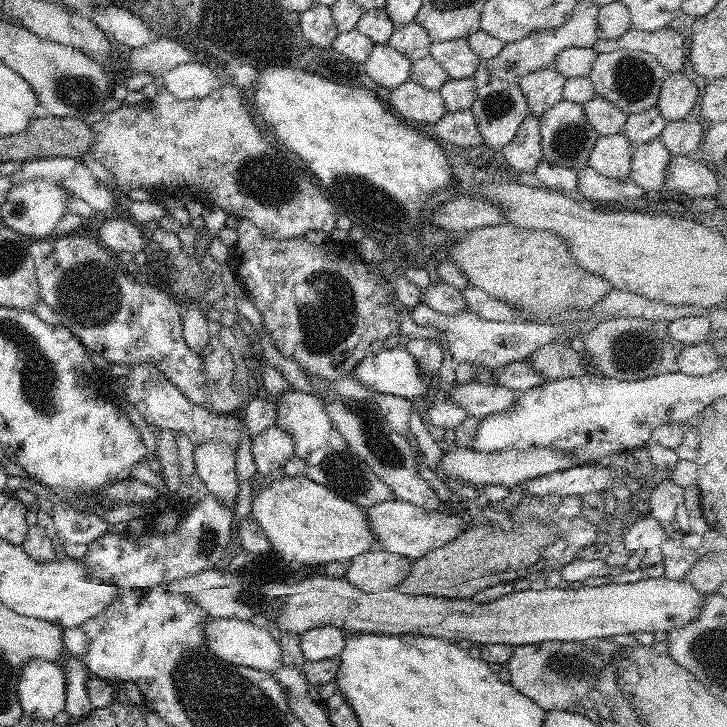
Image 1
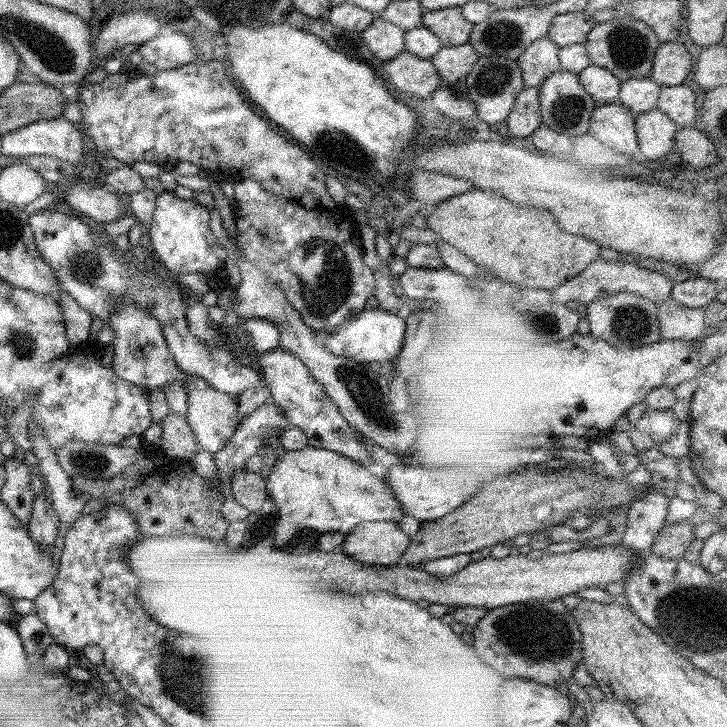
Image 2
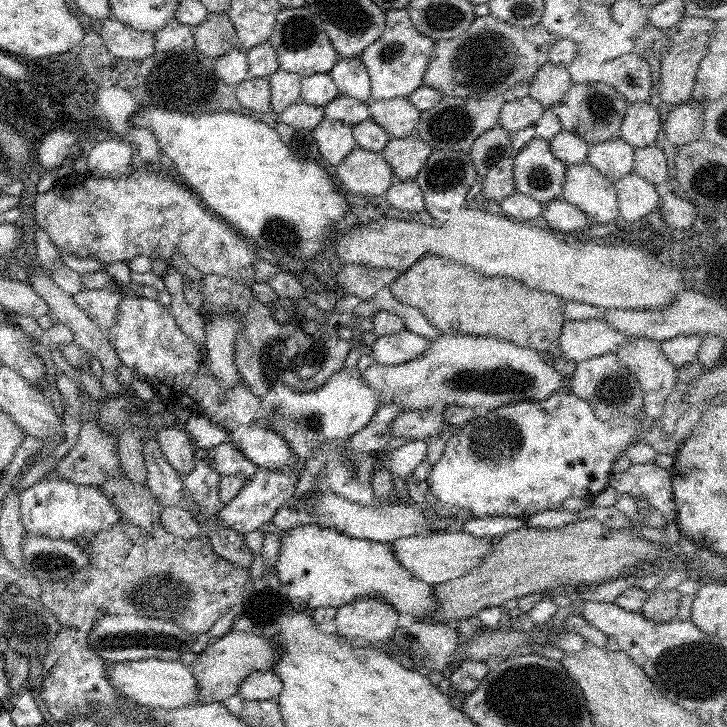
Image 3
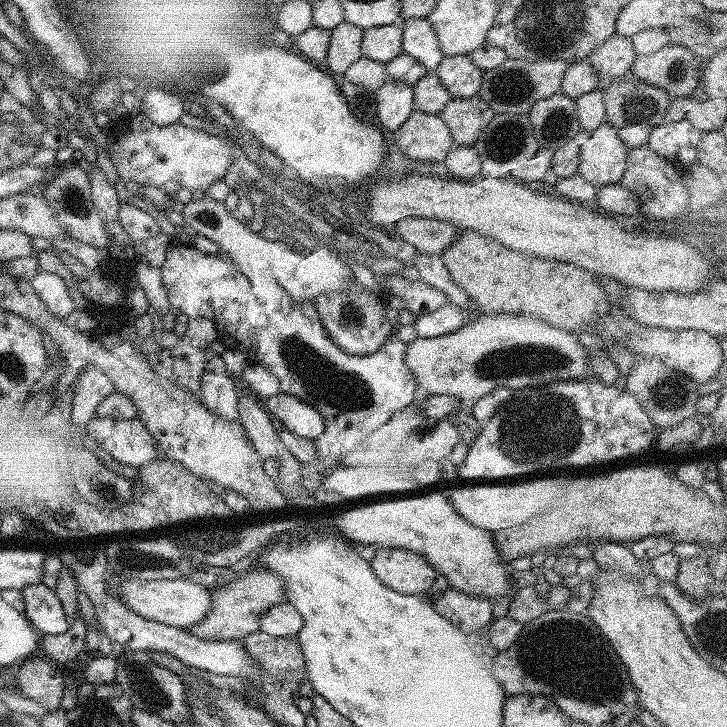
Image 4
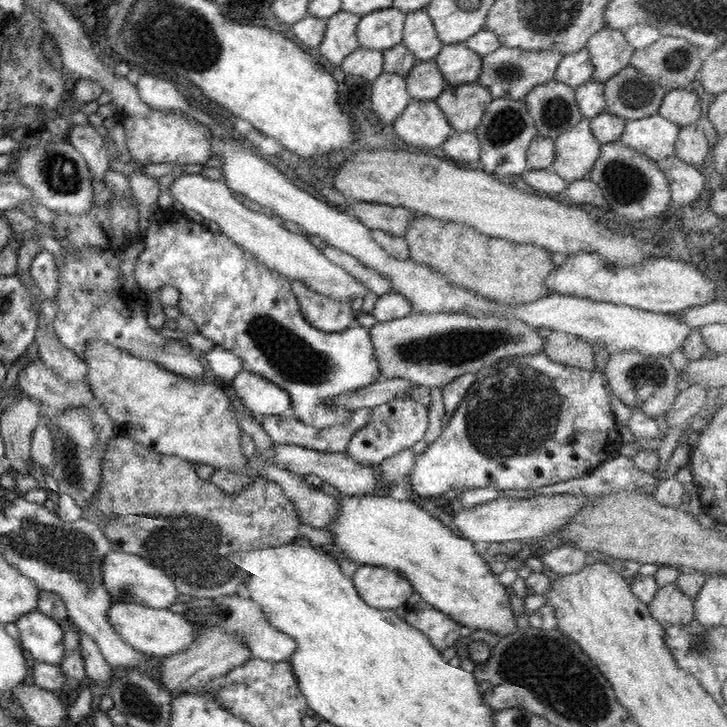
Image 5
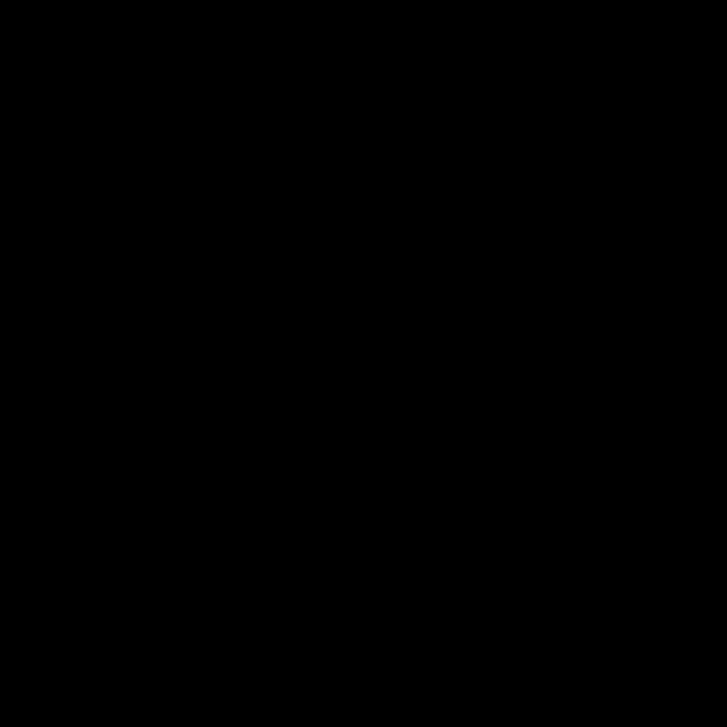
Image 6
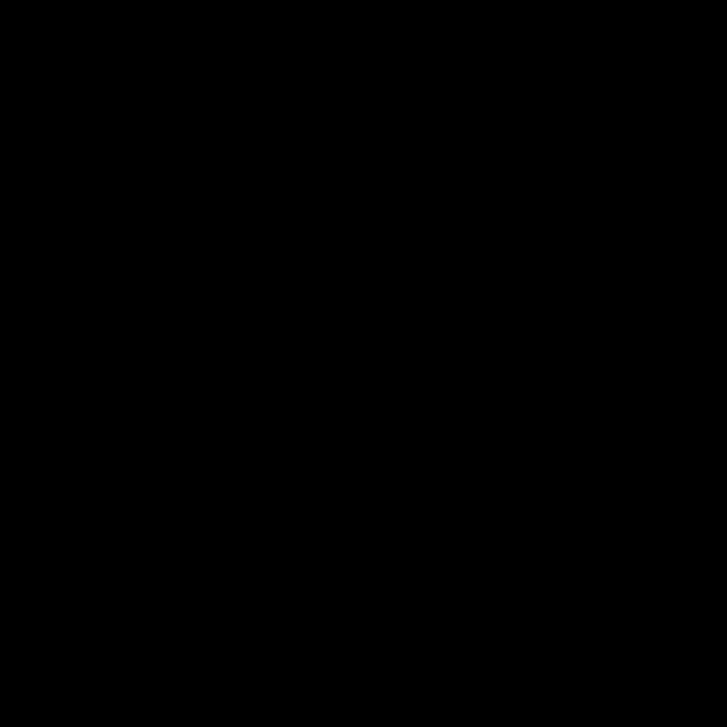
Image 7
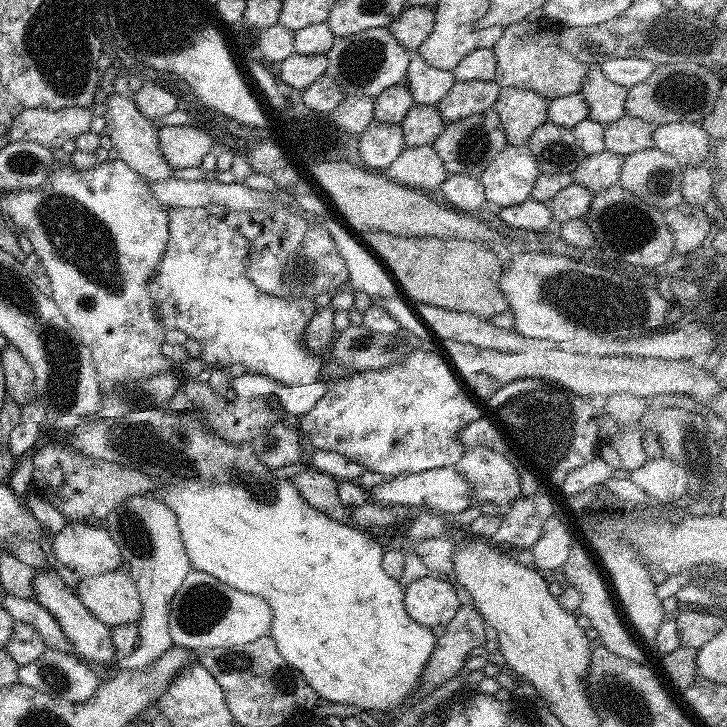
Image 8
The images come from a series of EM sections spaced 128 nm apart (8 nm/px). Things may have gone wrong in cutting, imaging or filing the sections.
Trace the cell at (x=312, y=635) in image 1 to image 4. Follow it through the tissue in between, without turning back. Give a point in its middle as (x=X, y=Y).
(x=282, y=620)

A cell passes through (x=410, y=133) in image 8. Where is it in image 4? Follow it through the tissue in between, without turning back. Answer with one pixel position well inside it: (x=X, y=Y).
(x=429, y=97)

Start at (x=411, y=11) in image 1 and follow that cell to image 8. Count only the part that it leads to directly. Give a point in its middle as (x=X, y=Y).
(x=428, y=86)

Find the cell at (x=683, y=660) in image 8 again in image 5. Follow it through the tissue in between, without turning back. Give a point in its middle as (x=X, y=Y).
(x=671, y=607)

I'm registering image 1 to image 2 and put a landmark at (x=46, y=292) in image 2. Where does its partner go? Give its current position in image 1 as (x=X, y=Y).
(x=49, y=322)

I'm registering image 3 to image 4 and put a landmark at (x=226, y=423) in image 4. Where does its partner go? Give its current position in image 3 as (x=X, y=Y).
(x=160, y=478)

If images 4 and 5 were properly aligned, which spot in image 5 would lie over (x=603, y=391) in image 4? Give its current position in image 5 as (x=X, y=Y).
(x=577, y=370)

